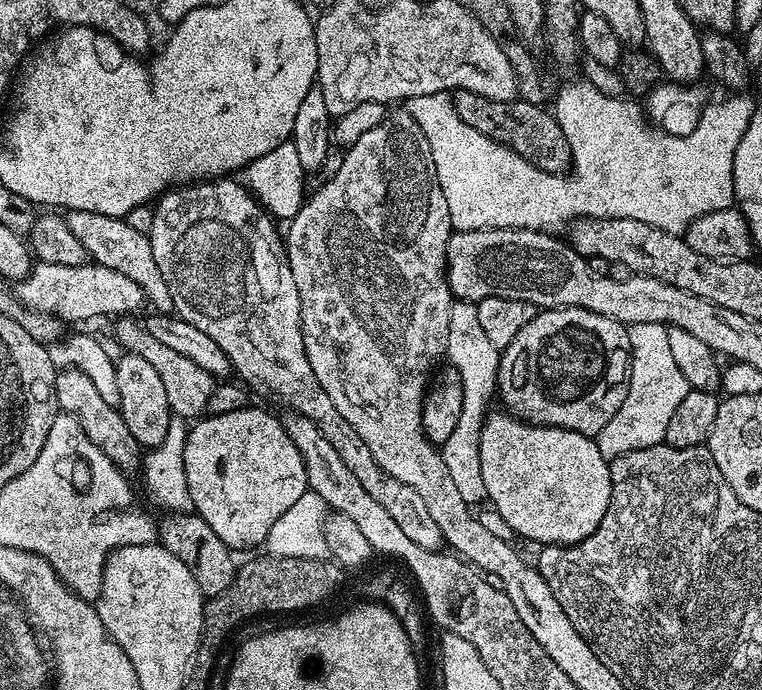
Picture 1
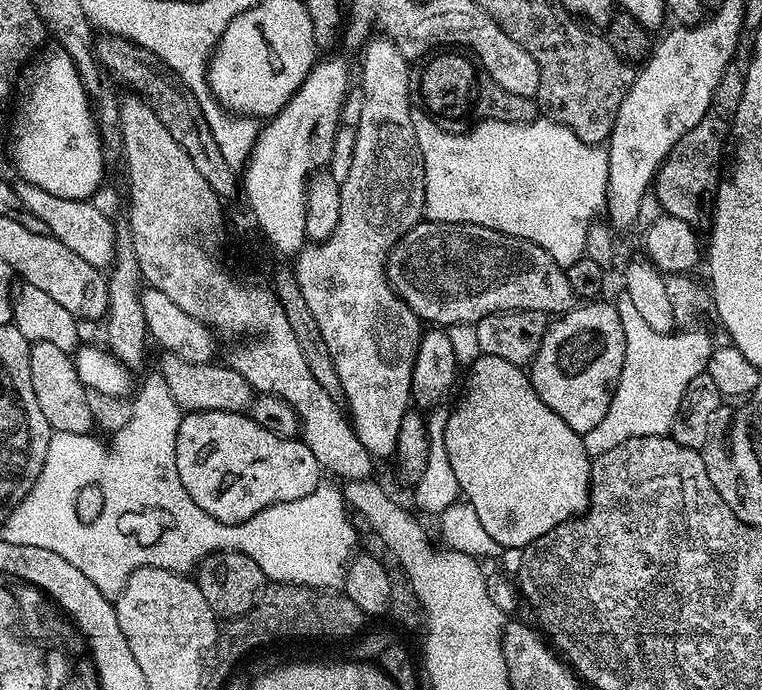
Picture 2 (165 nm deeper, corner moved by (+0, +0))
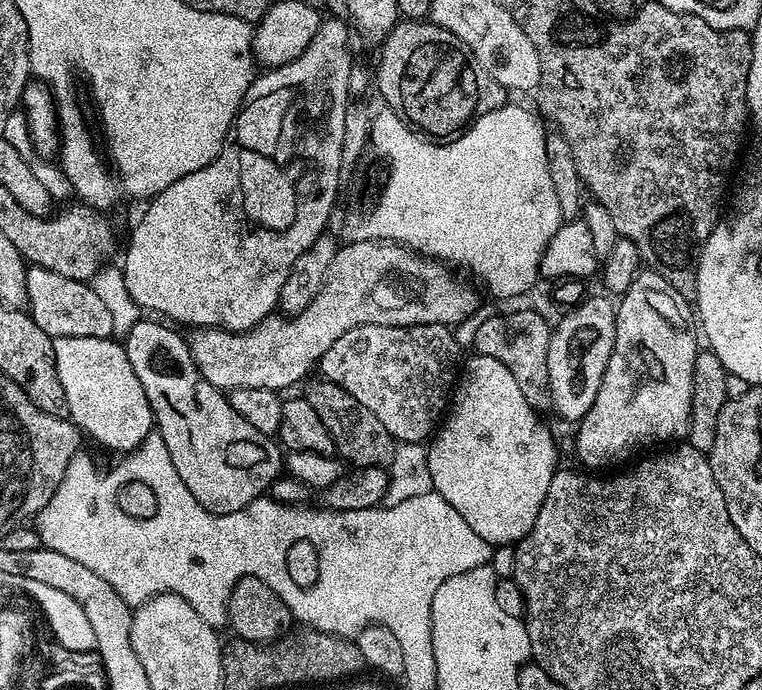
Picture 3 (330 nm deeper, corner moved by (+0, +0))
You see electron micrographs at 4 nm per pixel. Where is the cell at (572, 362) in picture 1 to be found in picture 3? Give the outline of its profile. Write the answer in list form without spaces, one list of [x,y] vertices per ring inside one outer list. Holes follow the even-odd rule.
[[[589,295],[581,300],[576,307],[563,313],[565,316],[561,318],[560,325],[552,328],[548,351],[548,391],[552,393],[554,412],[564,420],[579,422],[586,410],[594,406],[594,398],[606,374],[606,362],[610,362],[610,354],[614,350],[616,310],[613,301],[607,295],[601,295]]]

